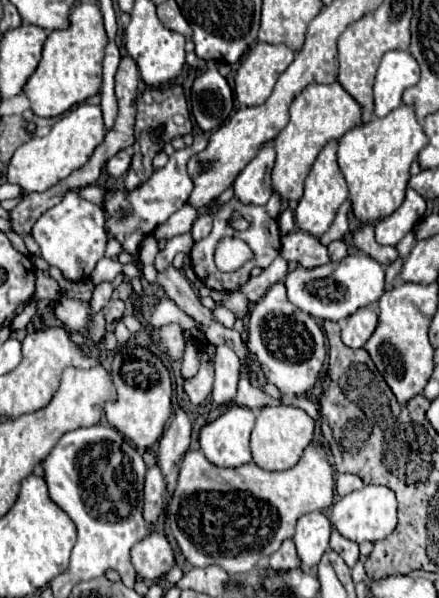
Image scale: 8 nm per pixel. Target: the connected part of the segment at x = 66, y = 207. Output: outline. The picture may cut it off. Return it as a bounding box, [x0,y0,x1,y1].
[31,191,107,281]

